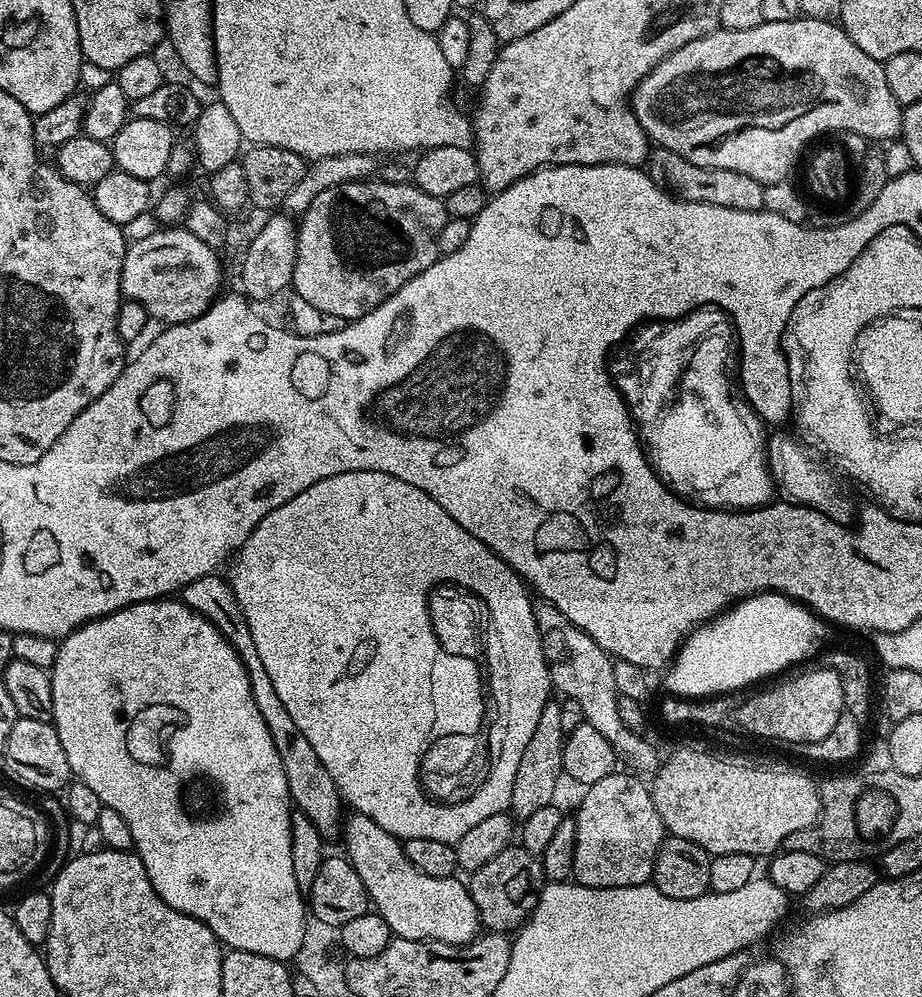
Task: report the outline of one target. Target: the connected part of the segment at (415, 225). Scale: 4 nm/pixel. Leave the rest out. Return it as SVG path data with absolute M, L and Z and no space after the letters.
M376 179L355 180L349 184L334 186L330 190L322 190L322 194L318 194L318 198L314 198L314 202L310 202L310 206L298 220L296 234L298 238L298 258L294 262L291 291L297 296L306 298L306 302L310 302L310 306L315 306L317 310L322 310L322 314L334 314L341 322L351 322L357 320L360 316L365 316L367 312L374 310L374 306L378 306L383 300L390 298L390 294L394 294L406 282L410 282L410 278L422 274L422 270L434 266L434 262L441 257L438 234L442 234L442 226L450 218L448 211L444 208L443 199L434 194L426 194L426 190L416 187L415 183L412 182L395 184L392 180Z

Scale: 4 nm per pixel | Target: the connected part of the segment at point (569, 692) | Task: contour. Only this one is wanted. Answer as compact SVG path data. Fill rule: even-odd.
M547 602L535 605L538 634L542 642L542 650L546 658L548 673L552 679L553 689L561 692L561 697L574 699L582 706L583 723L599 730L610 746L614 746L617 761L629 764L629 769L637 773L651 773L657 767L656 748L639 732L630 730L622 718L618 718L618 702L621 695L616 690L614 682L614 660L598 646L592 638L574 622L570 622L558 609ZM632 767L632 768L631 768ZM637 768L637 769L636 769Z

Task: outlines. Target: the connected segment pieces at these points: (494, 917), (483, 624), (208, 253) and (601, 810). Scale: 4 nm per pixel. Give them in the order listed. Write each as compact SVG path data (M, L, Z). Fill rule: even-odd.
M509 846L506 850L502 850L502 854L490 858L490 862L486 862L486 866L482 866L478 871L471 873L467 877L466 883L470 898L474 898L474 906L480 915L481 925L488 932L512 934L528 921L546 881L544 867L540 864L540 857L537 853L527 852L526 849L519 846Z
M432 581L426 590L426 606L430 608L432 639L449 656L466 658L475 666L478 687L486 688L492 681L494 670L490 664L490 632L494 628L492 607L484 595L472 585L457 581Z
M164 226L148 238L131 241L122 262L121 293L127 299L138 302L153 321L161 320L164 326L185 324L188 320L198 318L210 305L216 303L222 292L220 283L224 280L224 272L220 269L220 260L212 247L209 241L196 236L187 226Z
M627 771L611 772L599 782L587 785L584 797L580 800L580 809L574 813L576 822L576 845L574 846L574 866L572 876L575 883L585 884L591 888L621 888L622 886L638 886L651 881L656 856L660 853L660 844L666 835L666 829L658 810L654 806L654 798L649 785L644 784L639 775Z

